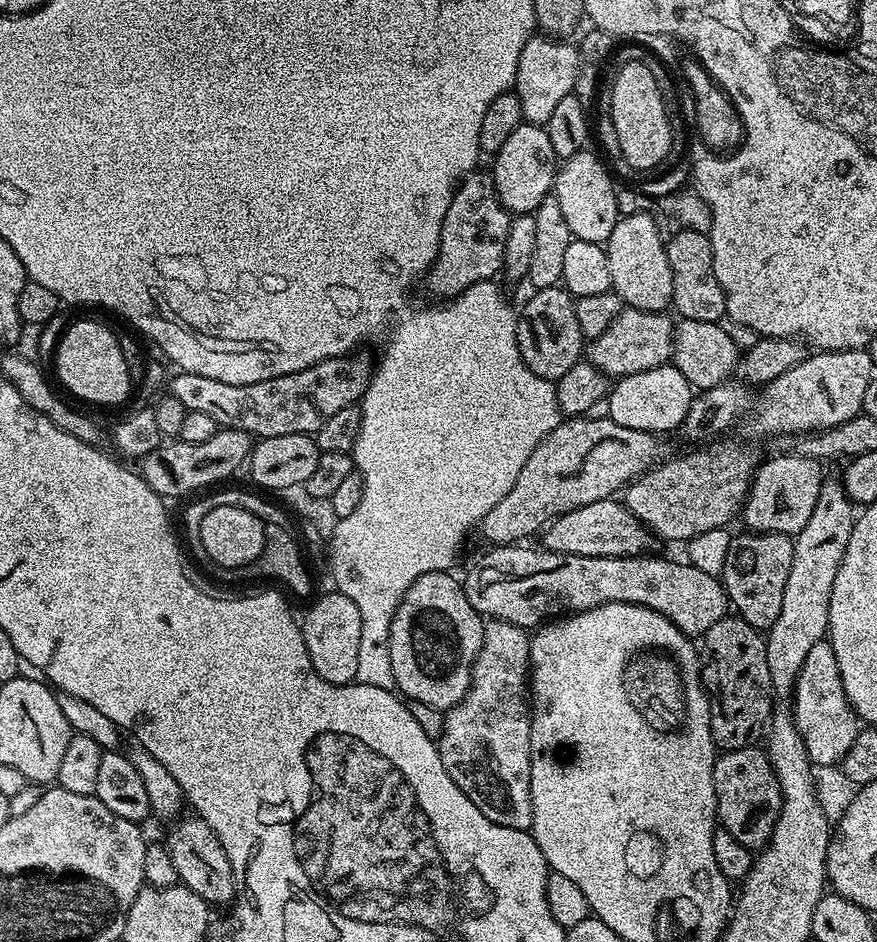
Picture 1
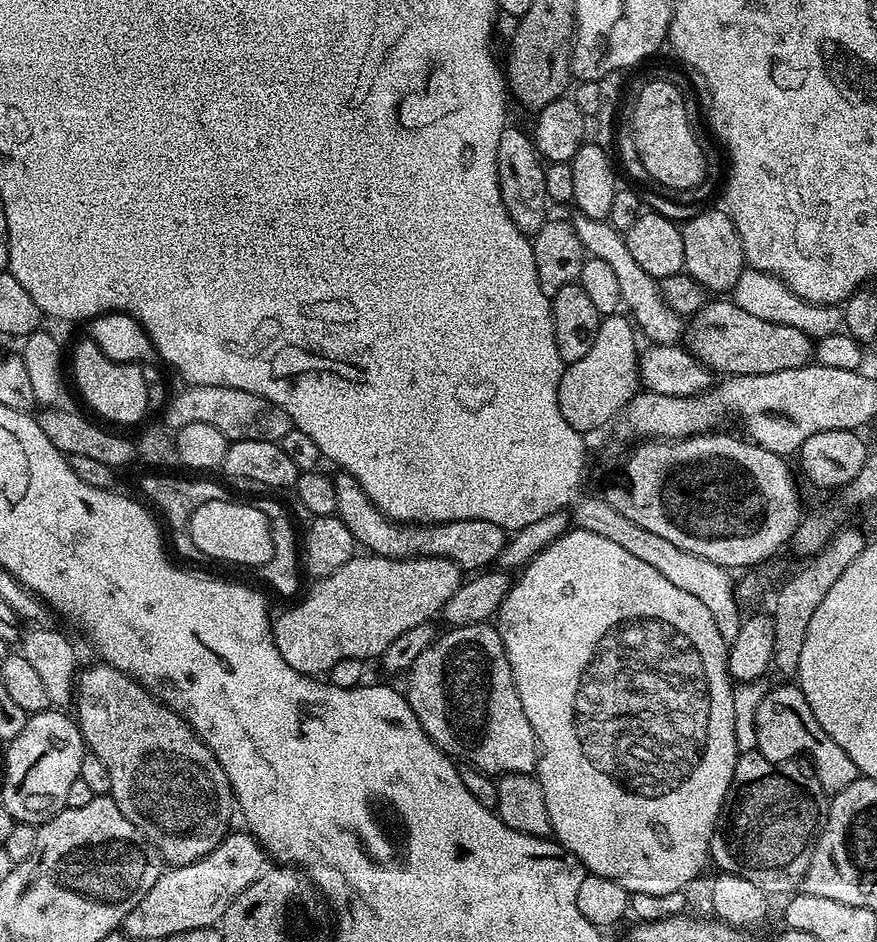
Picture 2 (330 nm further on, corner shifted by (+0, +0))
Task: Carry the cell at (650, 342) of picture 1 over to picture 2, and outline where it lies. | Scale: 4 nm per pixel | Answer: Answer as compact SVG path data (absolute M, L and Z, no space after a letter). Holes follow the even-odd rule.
M712 298L704 307L699 308L691 317L690 328L696 331L696 337L690 343L690 351L697 360L716 374L728 376L753 376L754 374L778 374L778 370L794 370L809 363L814 356L813 337L802 334L802 330L794 330L794 326L778 326L778 322L762 322L762 318L754 318L738 306L731 298Z

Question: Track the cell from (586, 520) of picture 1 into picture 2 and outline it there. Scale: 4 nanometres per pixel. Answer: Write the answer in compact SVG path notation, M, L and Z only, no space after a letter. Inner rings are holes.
M347 474L335 477L338 506L336 515L346 522L346 530L354 534L357 545L373 556L385 556L403 560L414 556L441 556L452 560L461 570L484 570L495 565L498 554L507 546L509 533L494 522L481 520L459 520L445 524L425 524L409 526L404 522L389 520L384 513L377 510L371 498L360 488L360 483Z

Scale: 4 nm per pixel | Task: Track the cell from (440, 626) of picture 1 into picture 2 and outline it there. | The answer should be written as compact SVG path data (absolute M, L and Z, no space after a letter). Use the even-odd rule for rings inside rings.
M485 622L467 624L461 628L449 627L447 631L445 636L444 633L437 635L431 646L418 654L406 673L406 699L422 730L445 756L470 764L479 772L531 773L538 764L538 741L530 726L530 718L526 718L526 710L522 710L522 702L518 698L518 690L499 630Z

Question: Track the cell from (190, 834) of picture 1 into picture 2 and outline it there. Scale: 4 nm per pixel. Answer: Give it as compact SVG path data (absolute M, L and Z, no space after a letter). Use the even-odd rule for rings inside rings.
M95 663L90 665L85 672L83 669L75 678L74 707L76 706L76 712L74 711L74 719L80 726L80 732L84 735L85 745L90 749L91 755L102 758L102 762L106 762L106 770L110 770L110 786L112 787L110 795L112 801L118 806L118 810L122 810L125 821L131 827L133 824L160 851L161 857L159 856L159 859L165 865L193 864L202 859L203 856L209 856L223 842L225 836L228 835L230 831L230 825L228 823L232 820L232 812L234 816L232 787L222 770L222 766L216 761L216 757L213 756L208 745L193 732L191 725L184 717L177 715L172 709L167 708L165 704L161 704L133 676L127 676L127 674L122 670L118 670L113 664Z

